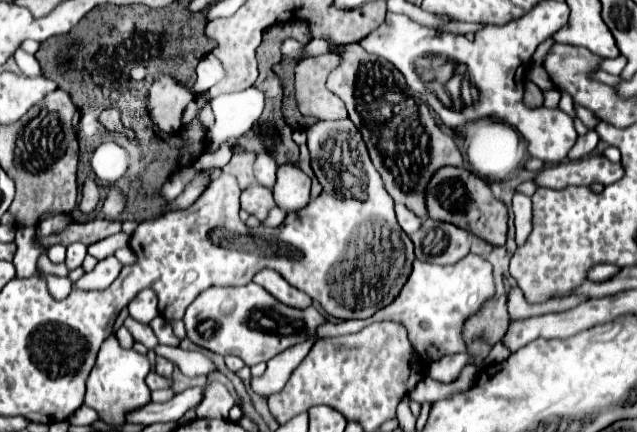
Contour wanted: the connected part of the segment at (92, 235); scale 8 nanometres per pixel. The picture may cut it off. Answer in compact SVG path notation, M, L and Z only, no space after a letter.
M94 219L94 221L88 221L88 223L68 223L64 231L44 239L42 245L52 247L52 245L60 243L60 245L68 247L68 245L72 245L76 241L92 245L92 243L96 243L100 239L106 239L106 237L110 237L114 233L120 233L120 227L122 227L120 221L106 221L106 219Z

